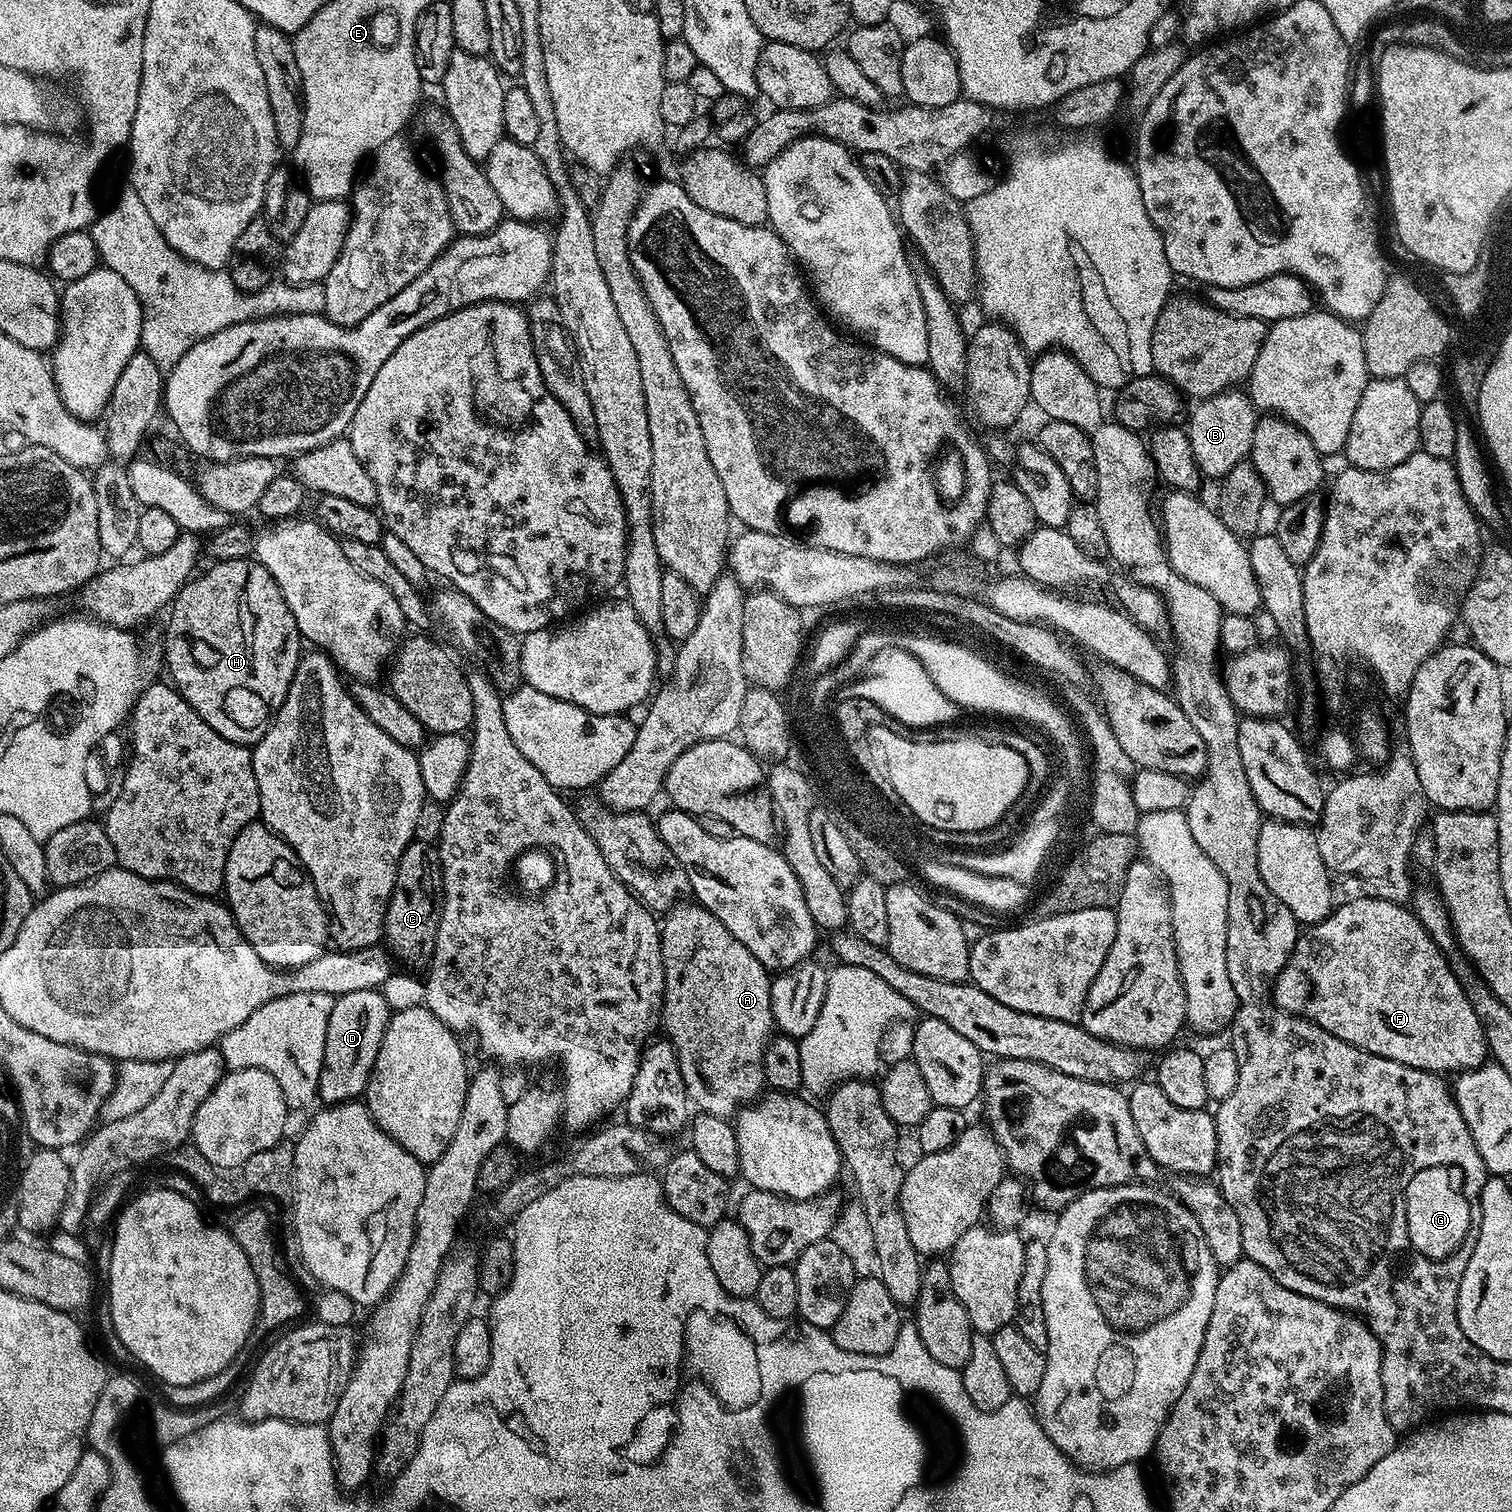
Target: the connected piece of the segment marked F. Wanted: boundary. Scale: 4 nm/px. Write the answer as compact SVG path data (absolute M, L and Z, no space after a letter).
M1358 898L1345 904L1337 903L1332 913L1322 922L1305 927L1296 937L1296 945L1284 969L1276 975L1270 988L1270 999L1276 1007L1292 1016L1301 1016L1312 1020L1322 1030L1334 1034L1334 1038L1342 1038L1342 1042L1350 1042L1350 1046L1358 1046L1370 1054L1378 1054L1382 1058L1390 1058L1394 1062L1402 1062L1406 1066L1414 1066L1418 1070L1426 1070L1437 1074L1459 1074L1467 1072L1469 1068L1478 1068L1489 1059L1488 1043L1484 1037L1482 1026L1478 1022L1478 1014L1474 1014L1474 1006L1466 998L1464 987L1452 972L1448 964L1448 957L1426 934L1422 922L1412 913L1411 907L1396 904L1392 900L1379 900L1378 898Z

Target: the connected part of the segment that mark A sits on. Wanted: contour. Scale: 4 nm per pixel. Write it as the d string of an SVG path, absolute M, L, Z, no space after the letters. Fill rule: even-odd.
M677 902L671 909L663 913L662 923L660 924L660 945L662 946L662 962L664 963L662 1028L668 1031L666 1039L676 1052L678 1066L682 1070L682 1082L688 1091L689 1101L699 1111L706 1114L732 1118L735 1117L741 1108L753 1103L766 1088L764 1079L764 1049L768 1047L770 1037L774 1032L772 1007L770 1006L772 976L768 969L762 966L762 962L758 962L758 958L754 958L754 954L750 954L750 950L746 950L746 946L742 946L742 942L738 942L738 938L734 938L734 934L730 934L730 930L726 930L726 926L722 926L722 922L718 922L718 918L714 918L714 914L710 914L710 910L706 910L699 902L686 903L688 902Z

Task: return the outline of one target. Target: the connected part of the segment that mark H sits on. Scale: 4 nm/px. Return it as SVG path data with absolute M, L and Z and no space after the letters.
M255 558L222 560L211 566L213 568L206 569L204 573L201 571L195 578L189 579L188 583L180 589L176 599L172 601L170 611L167 613L167 616L169 615L168 629L164 632L164 660L168 663L168 672L172 675L170 680L176 691L199 714L202 722L206 722L206 726L210 726L210 730L218 730L218 734L222 734L222 738L235 744L254 746L266 734L276 709L282 706L282 702L290 690L294 670L302 655L302 647L300 648L302 637L294 622L294 614L290 614L290 606L286 606L286 598L282 598L282 590L278 590L278 582L274 582L270 570L266 570L266 566L262 566L259 560Z

